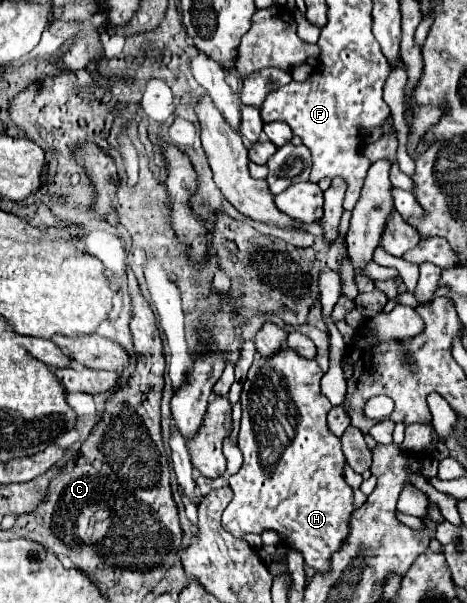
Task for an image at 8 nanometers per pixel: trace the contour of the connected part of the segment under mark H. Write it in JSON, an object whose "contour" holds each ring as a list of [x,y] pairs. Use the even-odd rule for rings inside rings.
{"contour":[[[286,344],[274,356],[260,358],[250,366],[240,394],[242,420],[238,448],[244,456],[244,462],[242,468],[230,476],[234,498],[224,510],[222,526],[236,538],[242,538],[248,532],[260,534],[262,530],[274,530],[286,546],[302,554],[306,566],[314,568],[318,574],[328,574],[332,554],[338,552],[348,540],[348,522],[356,508],[352,502],[352,488],[346,484],[342,474],[346,460],[340,440],[330,434],[326,424],[326,414],[330,412],[332,404],[320,390],[322,376],[324,372],[314,360],[302,358]]]}

